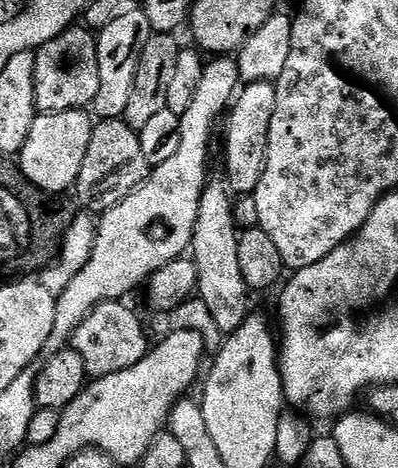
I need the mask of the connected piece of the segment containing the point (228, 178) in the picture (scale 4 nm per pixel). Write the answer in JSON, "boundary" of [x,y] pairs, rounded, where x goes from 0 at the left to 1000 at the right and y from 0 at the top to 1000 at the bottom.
{"boundary":[[[681,173],[616,182],[593,201],[590,214],[563,252],[565,374],[560,378],[588,415],[633,417],[651,400],[651,382],[661,382],[661,357],[671,340],[671,297],[686,244],[676,233],[676,190],[686,182],[688,175]]]}

